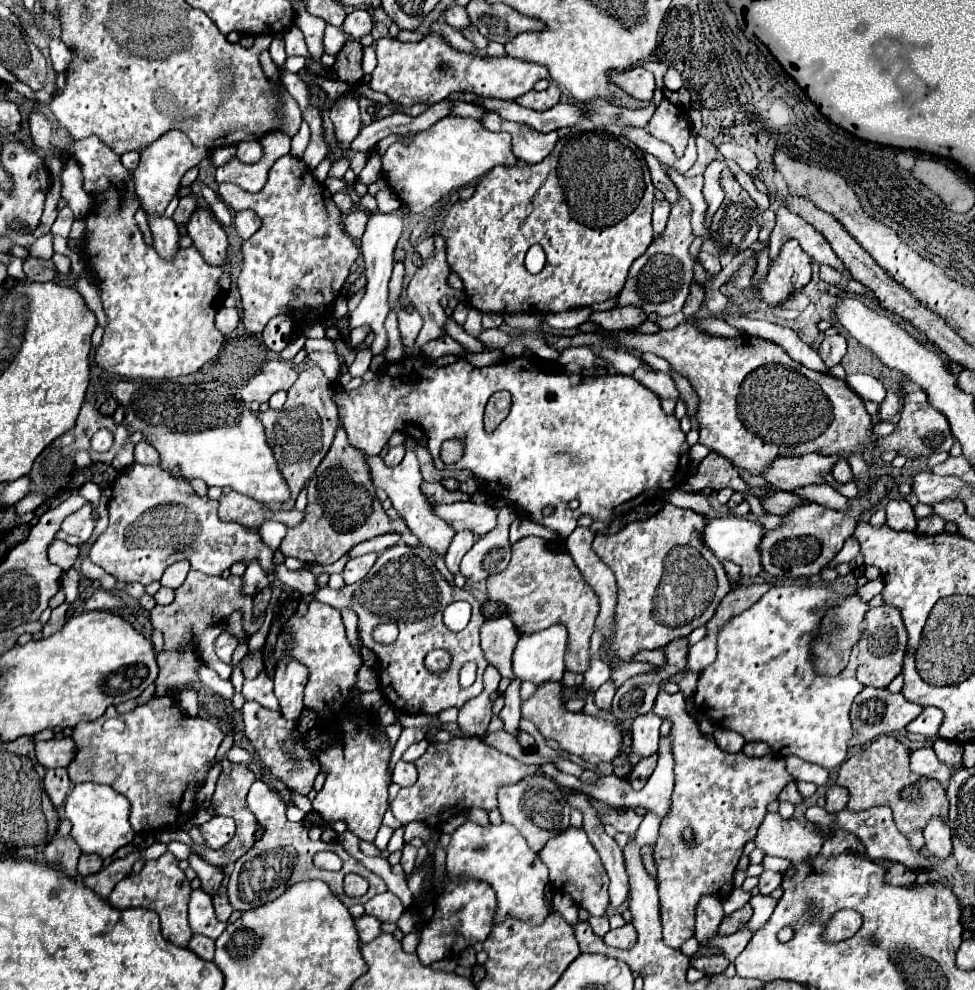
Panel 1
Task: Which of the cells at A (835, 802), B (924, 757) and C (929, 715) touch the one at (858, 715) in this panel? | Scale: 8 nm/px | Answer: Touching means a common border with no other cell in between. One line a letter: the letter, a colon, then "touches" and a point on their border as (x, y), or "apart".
A: apart
B: apart
C: touches (912, 719)

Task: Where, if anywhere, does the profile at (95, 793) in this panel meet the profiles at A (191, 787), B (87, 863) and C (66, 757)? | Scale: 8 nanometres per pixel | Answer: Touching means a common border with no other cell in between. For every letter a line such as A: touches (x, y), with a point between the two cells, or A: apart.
A: touches (114, 791)
B: touches (94, 853)
C: apart

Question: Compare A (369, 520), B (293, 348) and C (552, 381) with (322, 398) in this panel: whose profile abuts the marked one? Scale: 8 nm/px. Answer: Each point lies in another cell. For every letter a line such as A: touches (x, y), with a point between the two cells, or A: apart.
A: touches (325, 455)
B: apart
C: touches (336, 407)

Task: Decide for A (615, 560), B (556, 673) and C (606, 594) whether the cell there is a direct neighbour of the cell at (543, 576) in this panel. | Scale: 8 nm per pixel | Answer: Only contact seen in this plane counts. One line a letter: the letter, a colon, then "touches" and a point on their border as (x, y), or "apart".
A: apart
B: touches (566, 644)
C: touches (587, 584)

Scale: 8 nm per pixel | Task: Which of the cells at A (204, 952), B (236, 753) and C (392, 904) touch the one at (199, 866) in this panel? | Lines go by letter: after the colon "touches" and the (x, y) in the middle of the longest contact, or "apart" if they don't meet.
A: apart
B: apart
C: apart

